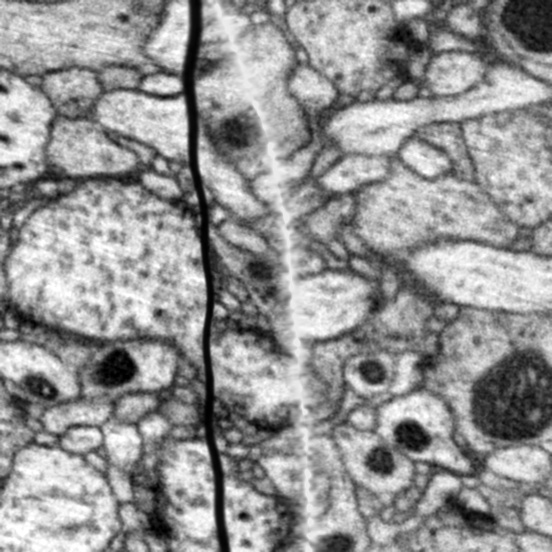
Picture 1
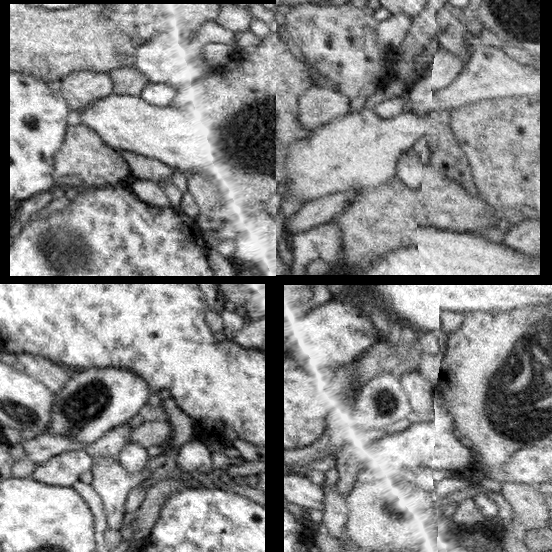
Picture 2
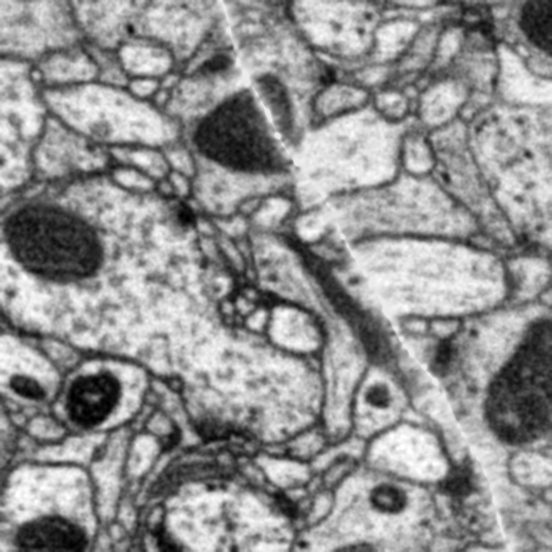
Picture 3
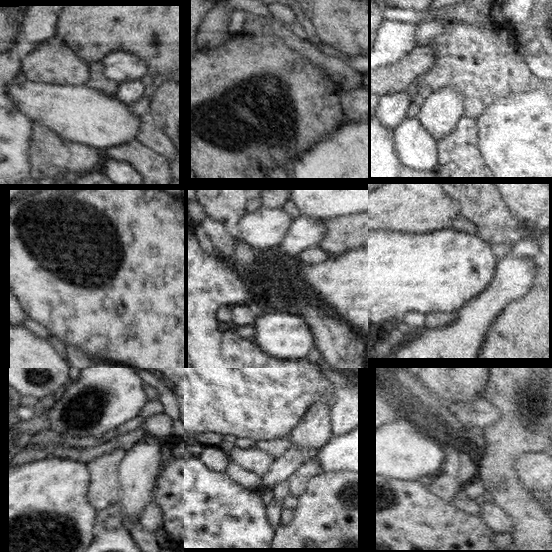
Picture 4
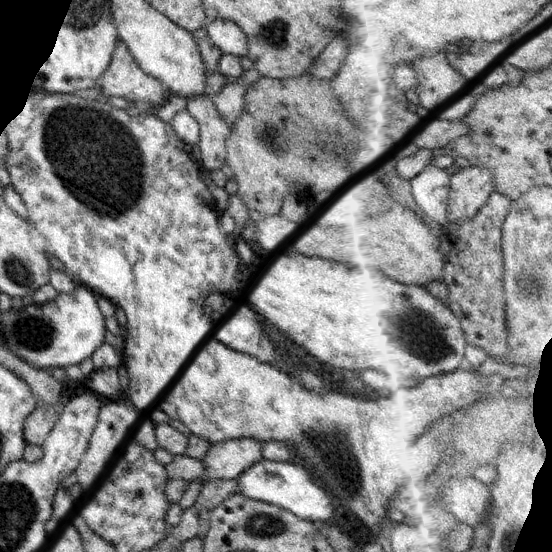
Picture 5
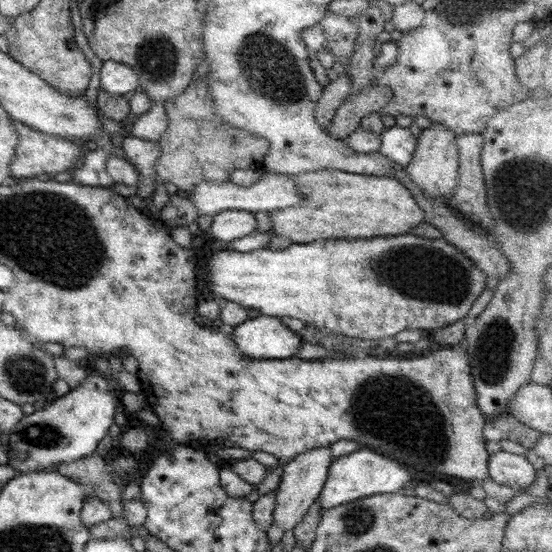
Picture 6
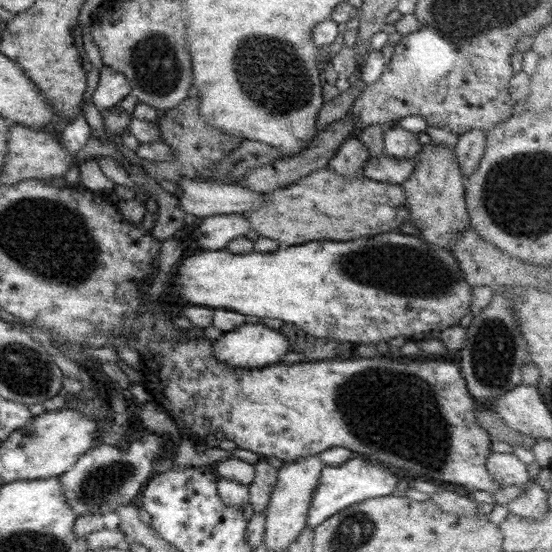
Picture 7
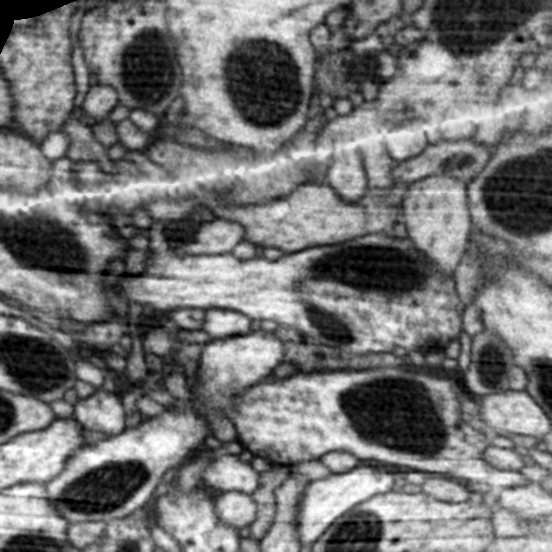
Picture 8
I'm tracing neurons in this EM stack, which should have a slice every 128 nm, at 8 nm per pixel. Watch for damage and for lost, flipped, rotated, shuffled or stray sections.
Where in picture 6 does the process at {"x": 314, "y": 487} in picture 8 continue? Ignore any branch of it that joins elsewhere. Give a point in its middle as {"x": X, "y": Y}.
{"x": 365, "y": 473}

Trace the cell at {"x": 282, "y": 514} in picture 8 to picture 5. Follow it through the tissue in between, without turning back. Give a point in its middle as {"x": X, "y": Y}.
{"x": 226, "y": 460}

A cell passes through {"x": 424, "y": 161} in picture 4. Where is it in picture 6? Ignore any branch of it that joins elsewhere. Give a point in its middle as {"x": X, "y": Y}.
{"x": 399, "y": 144}

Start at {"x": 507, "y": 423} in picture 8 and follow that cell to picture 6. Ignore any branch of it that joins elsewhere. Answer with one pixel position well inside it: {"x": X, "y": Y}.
{"x": 537, "y": 407}

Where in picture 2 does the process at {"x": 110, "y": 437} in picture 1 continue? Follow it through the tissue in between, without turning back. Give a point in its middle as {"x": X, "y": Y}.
{"x": 110, "y": 479}

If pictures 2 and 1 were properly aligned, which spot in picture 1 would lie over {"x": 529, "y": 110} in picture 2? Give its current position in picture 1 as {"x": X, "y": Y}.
{"x": 547, "y": 122}

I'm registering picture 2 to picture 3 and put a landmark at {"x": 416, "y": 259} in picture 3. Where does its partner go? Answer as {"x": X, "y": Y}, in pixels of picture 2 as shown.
{"x": 404, "y": 270}

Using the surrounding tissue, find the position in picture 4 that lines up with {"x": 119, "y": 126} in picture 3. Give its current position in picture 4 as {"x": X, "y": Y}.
{"x": 112, "y": 124}

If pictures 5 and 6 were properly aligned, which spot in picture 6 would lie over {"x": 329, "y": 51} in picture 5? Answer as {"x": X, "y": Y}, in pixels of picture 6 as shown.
{"x": 213, "y": 33}

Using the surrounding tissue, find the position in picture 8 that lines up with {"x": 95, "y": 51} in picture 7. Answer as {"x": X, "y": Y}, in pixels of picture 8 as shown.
{"x": 90, "y": 52}

